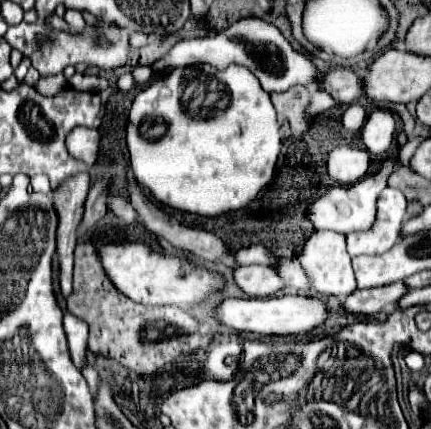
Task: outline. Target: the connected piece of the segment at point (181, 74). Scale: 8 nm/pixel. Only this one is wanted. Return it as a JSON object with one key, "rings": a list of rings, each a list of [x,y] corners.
{"rings":[[[209,63],[175,67],[169,75],[153,81],[147,89],[143,89],[133,99],[129,119],[127,119],[127,125],[125,125],[125,139],[127,139],[127,149],[129,149],[129,155],[131,155],[131,167],[133,167],[133,173],[135,173],[135,179],[139,181],[139,185],[143,185],[147,191],[151,191],[151,195],[161,205],[205,217],[217,217],[245,207],[271,181],[273,171],[275,171],[275,163],[277,163],[277,157],[279,157],[279,151],[281,151],[279,119],[277,119],[277,113],[271,105],[269,93],[263,91],[263,87],[257,83],[257,79],[253,79],[253,75],[245,67],[235,65],[235,63],[225,69],[225,81],[223,81],[223,71],[215,71],[215,67],[211,67]]]}

